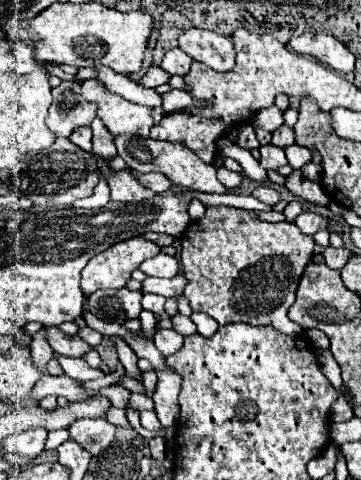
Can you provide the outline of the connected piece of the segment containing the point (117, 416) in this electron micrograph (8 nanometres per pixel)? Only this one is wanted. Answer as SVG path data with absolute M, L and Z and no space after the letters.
M109 407L109 411L105 413L105 419L109 423L113 423L115 427L125 427L125 429L131 429L129 421L125 419L125 411L123 409L115 409L115 407Z

